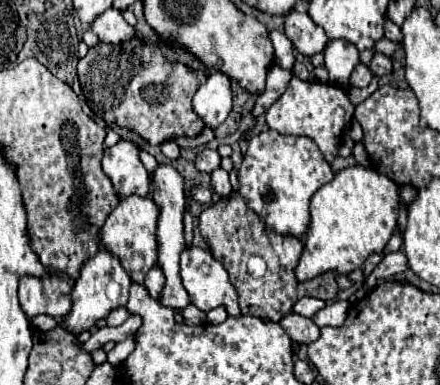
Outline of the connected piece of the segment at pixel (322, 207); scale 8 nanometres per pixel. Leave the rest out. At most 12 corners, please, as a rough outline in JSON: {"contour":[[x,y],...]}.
{"contour":[[352,165],[322,185],[298,281],[350,273],[398,225],[398,185]]}

